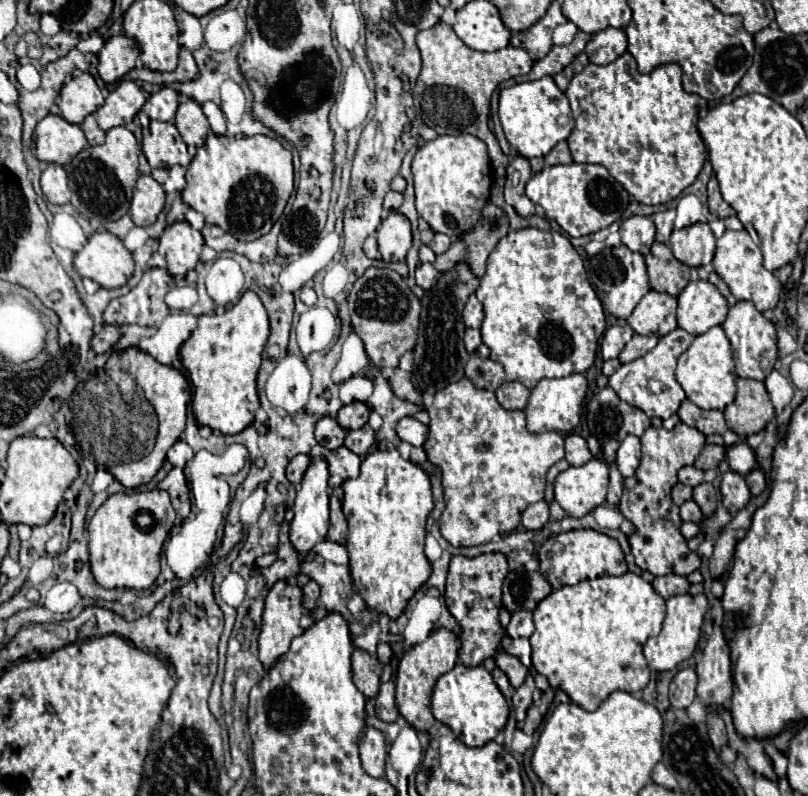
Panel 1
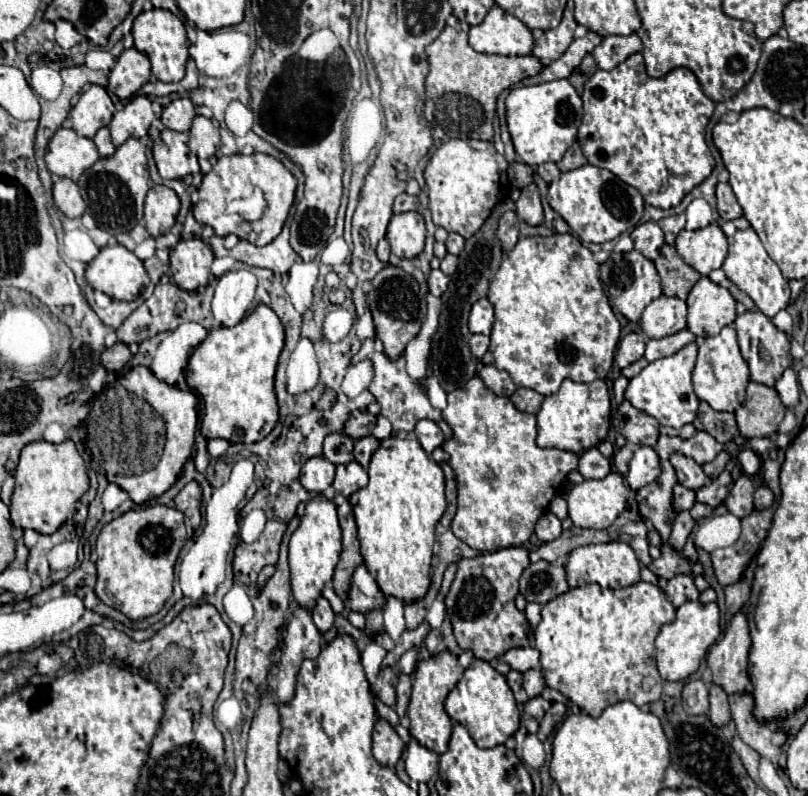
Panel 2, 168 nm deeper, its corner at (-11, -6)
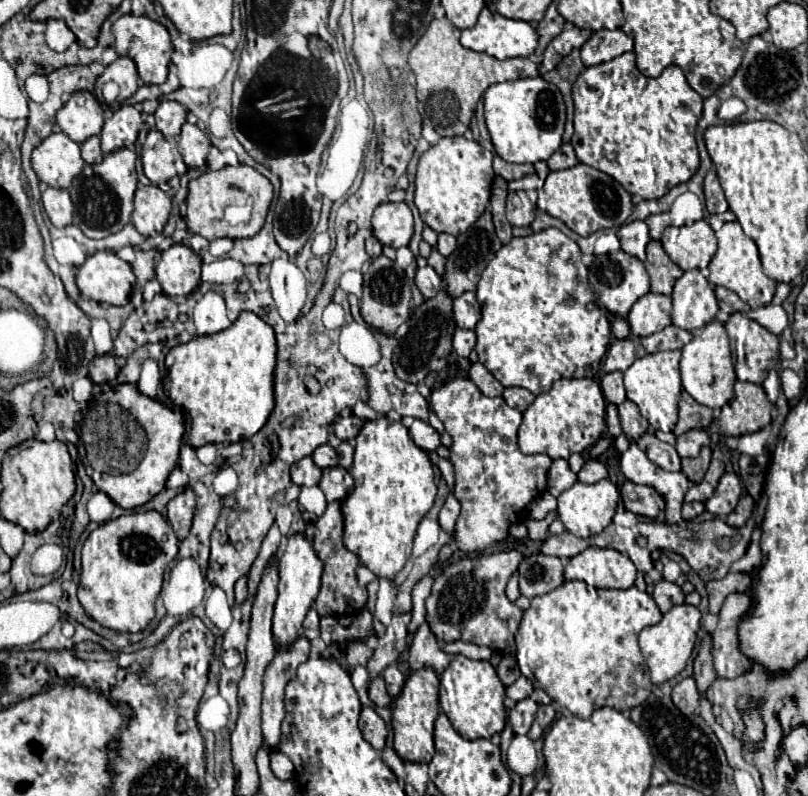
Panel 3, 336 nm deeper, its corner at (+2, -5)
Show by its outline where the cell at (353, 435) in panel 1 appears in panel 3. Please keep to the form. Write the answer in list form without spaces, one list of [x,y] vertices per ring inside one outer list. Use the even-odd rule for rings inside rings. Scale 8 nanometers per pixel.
[[[343,441],[337,447],[337,453],[339,453],[339,465],[343,465],[345,469],[351,469],[353,453],[355,453],[355,441]]]

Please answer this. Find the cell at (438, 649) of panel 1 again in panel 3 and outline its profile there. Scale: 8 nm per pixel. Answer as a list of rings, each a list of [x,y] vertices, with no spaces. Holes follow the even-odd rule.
[[[421,667],[421,669],[413,671],[407,677],[403,691],[393,701],[393,719],[391,719],[393,739],[395,739],[393,743],[395,743],[395,751],[399,753],[399,757],[403,761],[429,763],[433,759],[433,755],[435,755],[433,729],[435,729],[435,719],[441,713],[437,691],[439,691],[437,671],[433,667]]]

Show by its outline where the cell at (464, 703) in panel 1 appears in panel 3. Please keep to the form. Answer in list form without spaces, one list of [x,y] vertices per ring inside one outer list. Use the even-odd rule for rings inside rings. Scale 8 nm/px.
[[[455,655],[451,665],[441,673],[439,705],[463,739],[491,739],[491,735],[503,731],[507,719],[503,697],[505,685],[499,681],[489,661],[473,661],[463,655]]]

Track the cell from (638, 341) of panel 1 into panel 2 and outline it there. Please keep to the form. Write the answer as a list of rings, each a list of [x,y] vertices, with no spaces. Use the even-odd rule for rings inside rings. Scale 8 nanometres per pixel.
[[[680,330],[672,336],[666,336],[666,338],[658,338],[658,340],[648,340],[646,342],[646,354],[644,358],[648,362],[654,362],[658,358],[664,358],[664,356],[672,356],[676,354],[678,350],[682,350],[686,344],[690,342],[696,342],[698,338],[690,332],[690,330]]]

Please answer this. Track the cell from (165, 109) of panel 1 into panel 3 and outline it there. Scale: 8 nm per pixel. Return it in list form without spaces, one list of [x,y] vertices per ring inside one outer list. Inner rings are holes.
[[[161,101],[155,111],[157,129],[167,137],[175,137],[181,131],[181,125],[185,123],[185,115],[187,115],[187,109],[181,103]]]

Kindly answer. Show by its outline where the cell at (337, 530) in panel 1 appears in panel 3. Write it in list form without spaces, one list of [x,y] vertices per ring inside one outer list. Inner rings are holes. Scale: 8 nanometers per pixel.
[[[333,501],[327,505],[327,511],[317,519],[315,523],[315,551],[325,563],[323,569],[323,581],[321,581],[321,591],[315,599],[315,607],[319,615],[353,615],[363,609],[367,601],[367,591],[357,585],[355,579],[355,569],[359,565],[359,559],[355,553],[347,551],[343,545],[343,513],[341,513],[341,503]]]

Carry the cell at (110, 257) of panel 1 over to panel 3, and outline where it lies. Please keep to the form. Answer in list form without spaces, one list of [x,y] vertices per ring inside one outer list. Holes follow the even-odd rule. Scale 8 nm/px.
[[[97,251],[77,269],[77,287],[85,299],[109,305],[127,305],[135,275],[131,265],[113,251]]]

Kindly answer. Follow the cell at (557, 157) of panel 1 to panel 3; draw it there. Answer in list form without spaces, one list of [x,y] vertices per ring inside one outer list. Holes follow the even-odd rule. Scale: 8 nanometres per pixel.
[[[563,143],[561,149],[557,153],[553,153],[549,159],[547,159],[547,165],[551,171],[559,171],[559,169],[569,169],[569,167],[575,167],[579,161],[577,161],[577,155],[573,151],[573,145],[571,143]]]

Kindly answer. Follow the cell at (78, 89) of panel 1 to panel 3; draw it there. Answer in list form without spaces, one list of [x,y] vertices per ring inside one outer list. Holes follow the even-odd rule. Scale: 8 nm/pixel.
[[[75,91],[59,109],[57,123],[67,137],[83,143],[87,137],[101,133],[103,109],[89,91]]]

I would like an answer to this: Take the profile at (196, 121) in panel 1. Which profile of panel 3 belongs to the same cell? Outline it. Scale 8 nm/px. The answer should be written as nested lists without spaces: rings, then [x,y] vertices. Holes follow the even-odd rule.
[[[185,123],[179,133],[179,153],[183,155],[183,161],[187,167],[201,167],[205,165],[205,159],[209,155],[211,141],[203,129],[197,125]]]

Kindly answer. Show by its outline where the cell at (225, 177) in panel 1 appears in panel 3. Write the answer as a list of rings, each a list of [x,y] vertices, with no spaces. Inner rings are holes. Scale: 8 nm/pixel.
[[[227,165],[219,171],[207,169],[203,175],[199,175],[197,179],[189,181],[189,195],[187,195],[187,227],[191,233],[199,233],[203,235],[207,241],[213,241],[217,237],[229,237],[229,239],[247,239],[253,237],[255,233],[259,233],[259,229],[265,223],[269,205],[273,199],[273,185],[271,181],[261,175],[257,169],[249,167],[249,165]],[[233,195],[239,197],[251,197],[251,217],[247,223],[231,223],[223,217],[223,199],[227,203],[227,199],[231,199],[229,203],[233,205]]]

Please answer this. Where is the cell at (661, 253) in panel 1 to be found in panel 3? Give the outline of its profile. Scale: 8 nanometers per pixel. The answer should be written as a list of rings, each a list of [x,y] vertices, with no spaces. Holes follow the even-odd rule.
[[[651,241],[647,245],[645,269],[651,277],[651,293],[661,293],[661,295],[671,295],[675,281],[683,275],[683,269],[667,257],[659,241]]]

